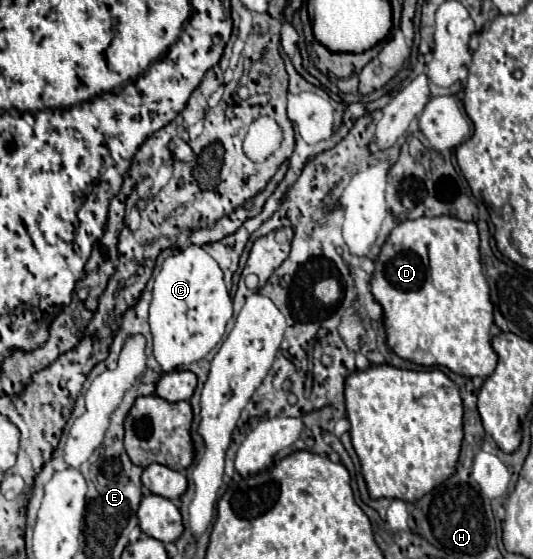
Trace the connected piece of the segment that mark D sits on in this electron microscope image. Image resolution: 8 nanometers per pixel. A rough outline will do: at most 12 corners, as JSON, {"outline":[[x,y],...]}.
{"outline":[[399,223],[371,293],[387,345],[465,377],[497,367],[475,223]]}

